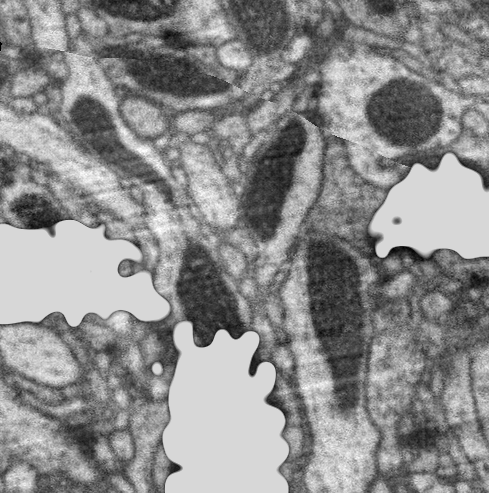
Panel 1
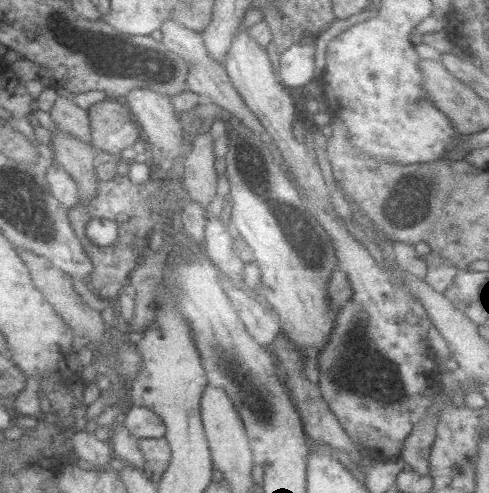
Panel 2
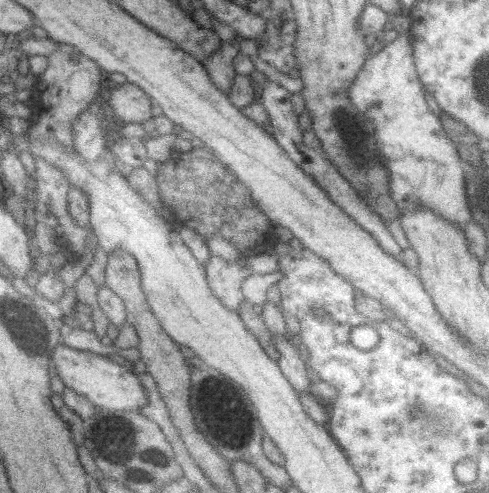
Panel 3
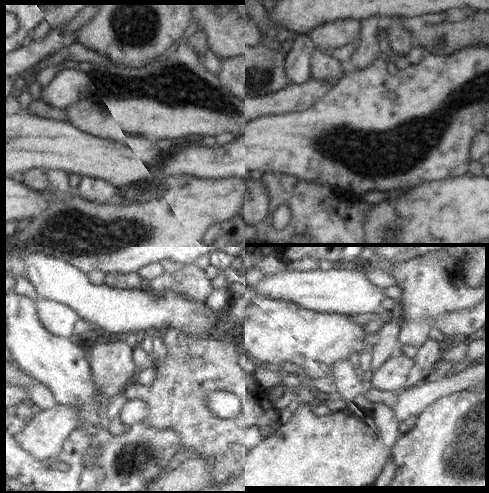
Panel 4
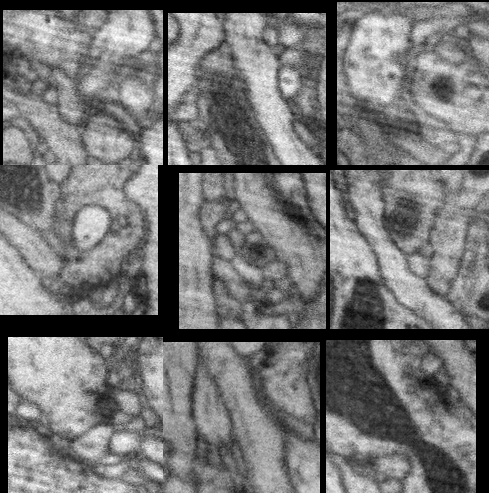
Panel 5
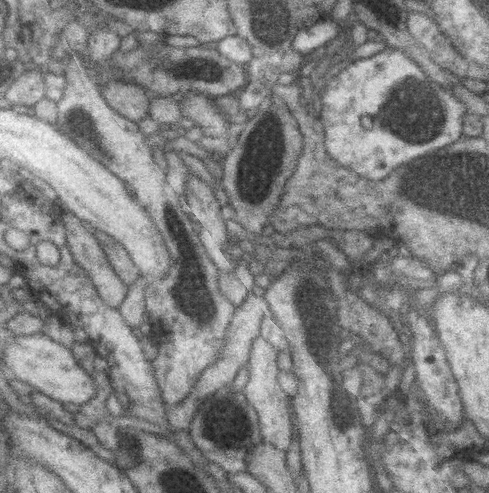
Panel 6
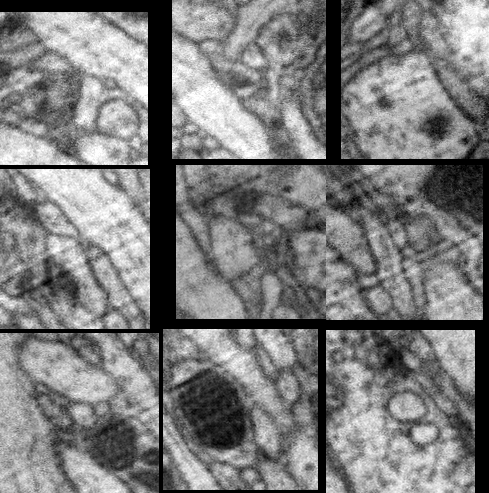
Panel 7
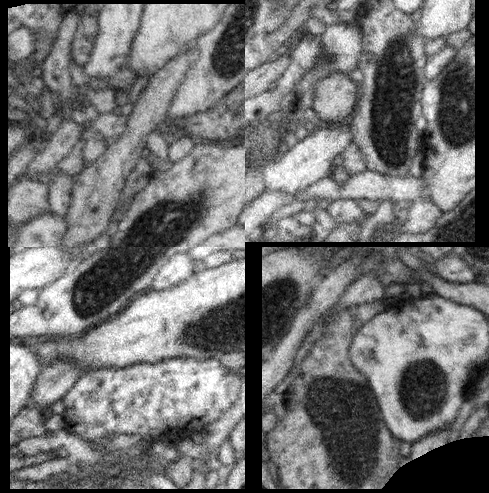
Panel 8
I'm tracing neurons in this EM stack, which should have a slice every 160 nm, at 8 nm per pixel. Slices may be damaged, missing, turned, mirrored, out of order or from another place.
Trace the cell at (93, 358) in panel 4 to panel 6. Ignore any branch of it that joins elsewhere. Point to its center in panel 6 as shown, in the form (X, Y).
(129, 100)

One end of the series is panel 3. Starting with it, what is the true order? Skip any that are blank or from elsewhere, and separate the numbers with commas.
3, 7, 6, 1, 8, 2, 5, 4

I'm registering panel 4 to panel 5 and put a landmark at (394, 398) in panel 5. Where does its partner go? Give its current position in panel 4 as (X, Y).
(413, 111)

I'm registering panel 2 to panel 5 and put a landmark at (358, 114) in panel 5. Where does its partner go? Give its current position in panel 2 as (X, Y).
(347, 112)

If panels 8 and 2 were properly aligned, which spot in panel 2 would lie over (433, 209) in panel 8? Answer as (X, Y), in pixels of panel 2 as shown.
(246, 41)

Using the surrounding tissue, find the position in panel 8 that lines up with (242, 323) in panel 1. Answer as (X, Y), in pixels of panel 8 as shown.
(178, 246)

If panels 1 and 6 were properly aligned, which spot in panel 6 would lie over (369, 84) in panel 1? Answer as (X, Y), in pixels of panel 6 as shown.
(376, 79)

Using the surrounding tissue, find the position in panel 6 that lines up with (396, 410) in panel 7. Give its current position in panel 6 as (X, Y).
(403, 401)

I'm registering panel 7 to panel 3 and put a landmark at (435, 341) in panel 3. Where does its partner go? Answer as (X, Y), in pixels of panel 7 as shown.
(421, 341)

